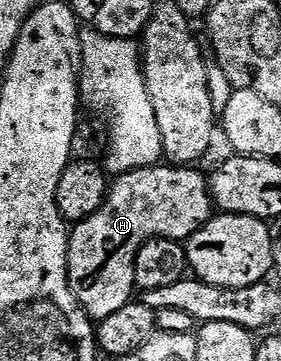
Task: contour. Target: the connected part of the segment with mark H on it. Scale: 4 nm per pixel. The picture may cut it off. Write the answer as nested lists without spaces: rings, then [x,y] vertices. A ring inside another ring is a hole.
[[[153,166],[121,172],[111,181],[103,206],[71,229],[68,285],[89,320],[105,320],[122,310],[122,306],[133,303],[137,291],[134,258],[144,243],[155,236],[187,241],[212,219],[210,180],[196,168],[199,167]]]

